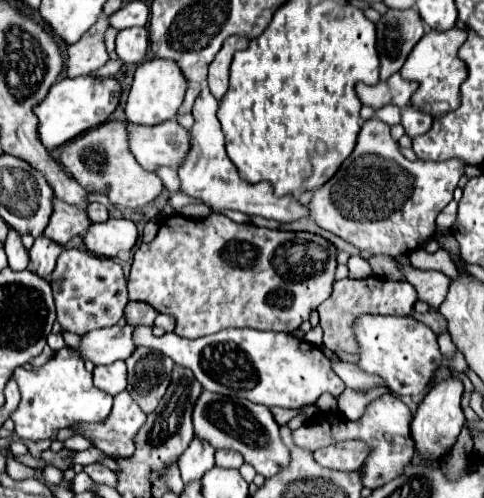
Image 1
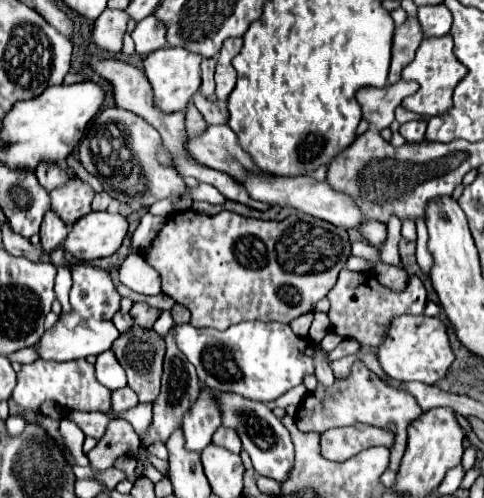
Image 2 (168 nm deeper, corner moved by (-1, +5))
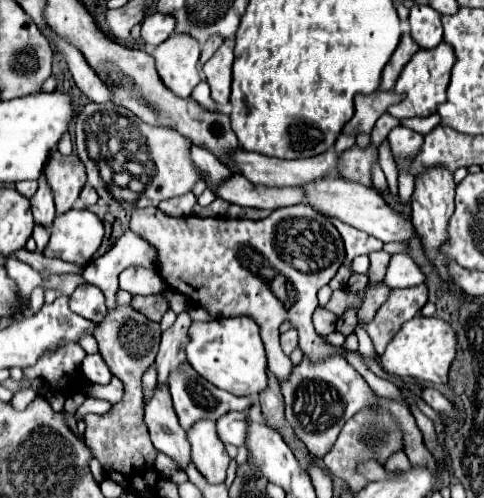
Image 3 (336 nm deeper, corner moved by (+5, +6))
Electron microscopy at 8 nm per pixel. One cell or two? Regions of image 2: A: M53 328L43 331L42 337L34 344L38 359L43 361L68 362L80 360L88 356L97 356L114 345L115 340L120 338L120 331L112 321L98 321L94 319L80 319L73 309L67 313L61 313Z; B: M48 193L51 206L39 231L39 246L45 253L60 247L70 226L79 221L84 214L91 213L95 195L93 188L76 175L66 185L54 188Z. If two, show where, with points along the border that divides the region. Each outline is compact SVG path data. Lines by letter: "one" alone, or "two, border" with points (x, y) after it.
A: one
B: two, border (50, 209), (56, 213), (68, 228)

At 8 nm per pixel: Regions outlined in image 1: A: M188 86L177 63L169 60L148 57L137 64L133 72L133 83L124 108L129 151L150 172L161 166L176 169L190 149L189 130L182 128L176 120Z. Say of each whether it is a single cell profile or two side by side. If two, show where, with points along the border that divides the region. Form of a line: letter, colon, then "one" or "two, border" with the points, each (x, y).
A: two, border (175, 119), (170, 118), (152, 125), (128, 121), (126, 123)

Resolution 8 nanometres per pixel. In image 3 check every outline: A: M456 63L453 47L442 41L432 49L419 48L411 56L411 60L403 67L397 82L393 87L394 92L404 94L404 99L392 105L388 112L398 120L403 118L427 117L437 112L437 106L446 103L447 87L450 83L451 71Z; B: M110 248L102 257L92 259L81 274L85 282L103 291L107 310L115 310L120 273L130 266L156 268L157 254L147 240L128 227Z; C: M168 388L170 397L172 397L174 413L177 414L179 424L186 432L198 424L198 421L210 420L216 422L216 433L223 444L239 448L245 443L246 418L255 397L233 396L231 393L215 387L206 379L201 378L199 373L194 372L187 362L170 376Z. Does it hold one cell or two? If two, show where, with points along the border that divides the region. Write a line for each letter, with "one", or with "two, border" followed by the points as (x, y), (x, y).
A: one
B: one
C: two, border (246, 415), (242, 411), (229, 411), (216, 422)

